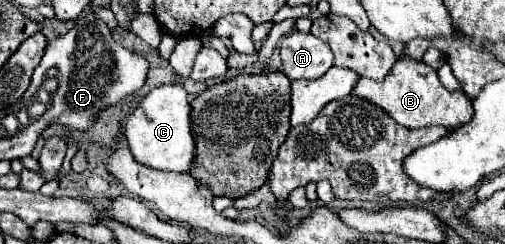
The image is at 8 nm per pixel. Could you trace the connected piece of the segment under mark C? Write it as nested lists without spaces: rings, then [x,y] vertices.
[[[180,85],[152,89],[132,115],[124,121],[124,135],[134,159],[154,169],[188,173],[194,161],[194,139],[190,133],[190,97]]]

